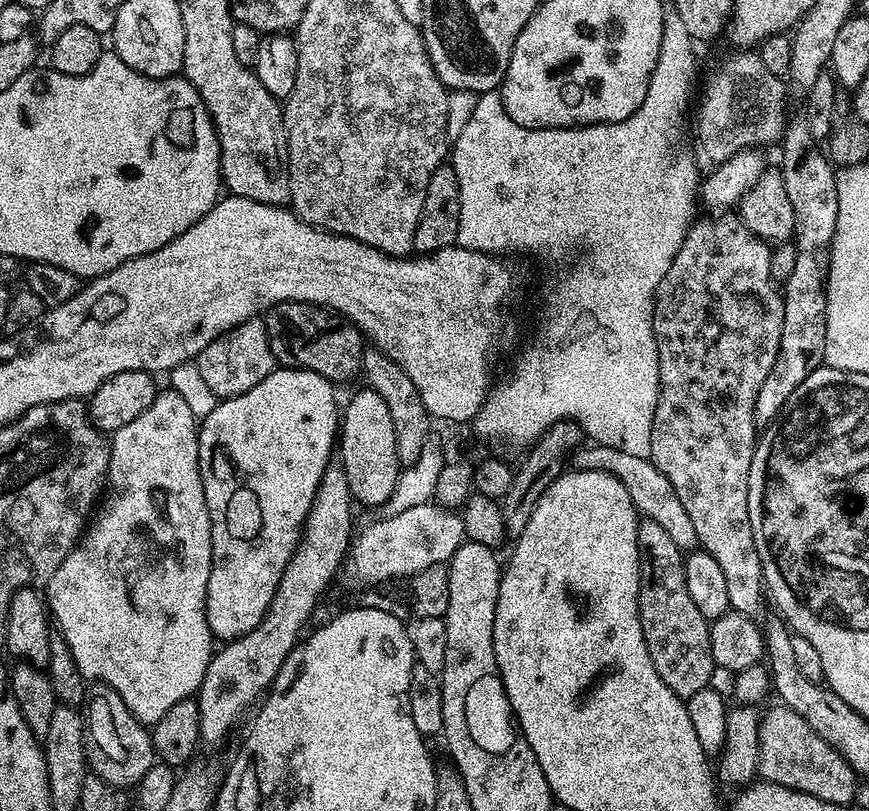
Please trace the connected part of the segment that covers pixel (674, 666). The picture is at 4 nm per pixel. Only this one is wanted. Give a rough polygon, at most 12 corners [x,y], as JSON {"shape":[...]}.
{"shape":[[644,520],[640,621],[654,670],[681,698],[708,687],[710,621],[685,553]]}

